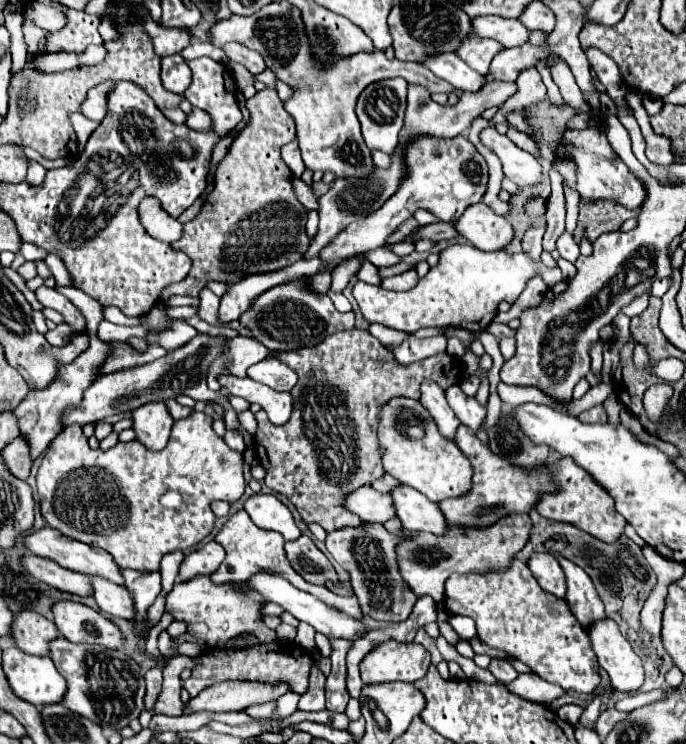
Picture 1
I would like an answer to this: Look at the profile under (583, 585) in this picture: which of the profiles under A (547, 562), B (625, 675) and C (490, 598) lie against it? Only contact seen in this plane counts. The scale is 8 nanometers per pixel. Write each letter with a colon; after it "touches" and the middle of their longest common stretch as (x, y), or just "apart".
A: touches (562, 571)
B: touches (593, 621)
C: touches (574, 615)

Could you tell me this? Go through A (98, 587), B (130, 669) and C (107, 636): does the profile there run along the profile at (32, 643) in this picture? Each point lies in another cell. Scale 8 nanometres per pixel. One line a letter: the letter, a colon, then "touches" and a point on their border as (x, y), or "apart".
A: apart
B: touches (48, 644)
C: touches (55, 625)

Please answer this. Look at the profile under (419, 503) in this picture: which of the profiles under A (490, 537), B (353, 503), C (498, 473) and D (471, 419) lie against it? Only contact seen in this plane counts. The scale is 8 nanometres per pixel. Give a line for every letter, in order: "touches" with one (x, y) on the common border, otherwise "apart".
A: touches (427, 532)
B: touches (392, 504)
C: touches (444, 517)
D: apart

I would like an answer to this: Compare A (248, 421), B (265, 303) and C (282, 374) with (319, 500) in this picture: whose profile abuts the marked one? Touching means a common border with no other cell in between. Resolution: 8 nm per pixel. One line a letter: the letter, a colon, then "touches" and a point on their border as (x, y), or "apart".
A: touches (256, 425)
B: touches (317, 343)
C: touches (289, 368)

